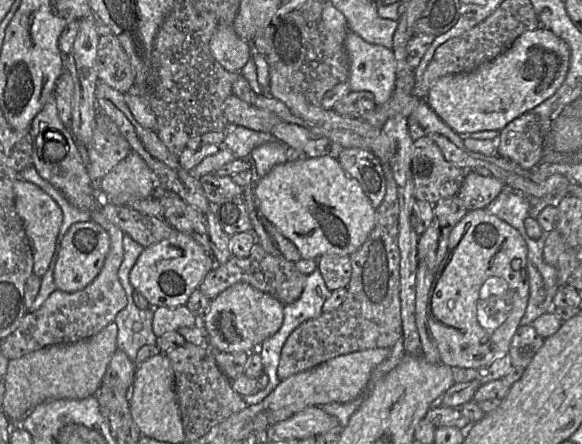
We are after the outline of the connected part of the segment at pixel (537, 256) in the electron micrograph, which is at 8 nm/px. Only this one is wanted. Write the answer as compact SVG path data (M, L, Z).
M546 236L540 239L523 237L527 245L527 272L529 277L529 298L520 326L531 325L539 316L554 308L552 302L559 288L557 268L543 259L541 245Z

